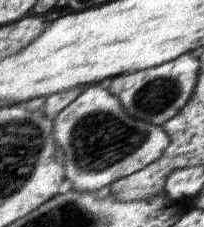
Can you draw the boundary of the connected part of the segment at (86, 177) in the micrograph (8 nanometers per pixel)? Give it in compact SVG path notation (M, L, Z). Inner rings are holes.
M95 83L84 90L71 104L68 104L53 121L56 143L61 147L67 178L75 191L96 192L107 184L112 184L133 173L151 166L161 159L170 146L171 138L162 126L137 120L129 116L122 102L110 93L106 84Z

